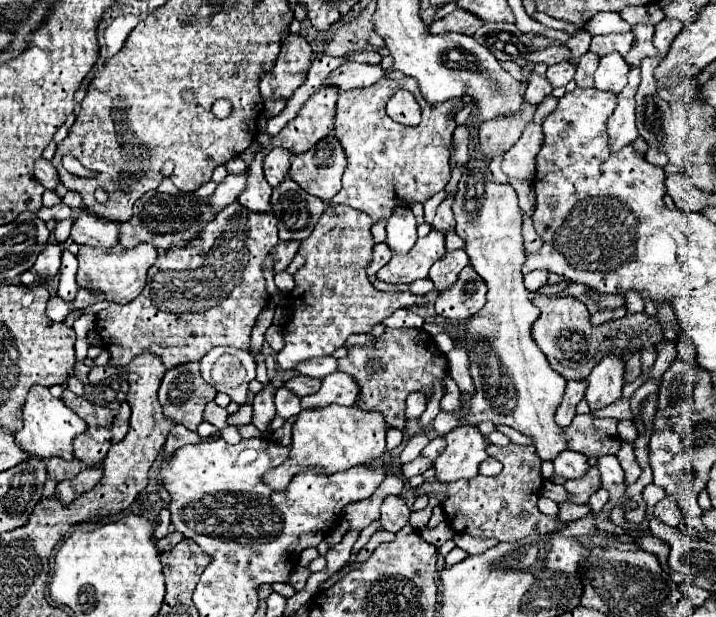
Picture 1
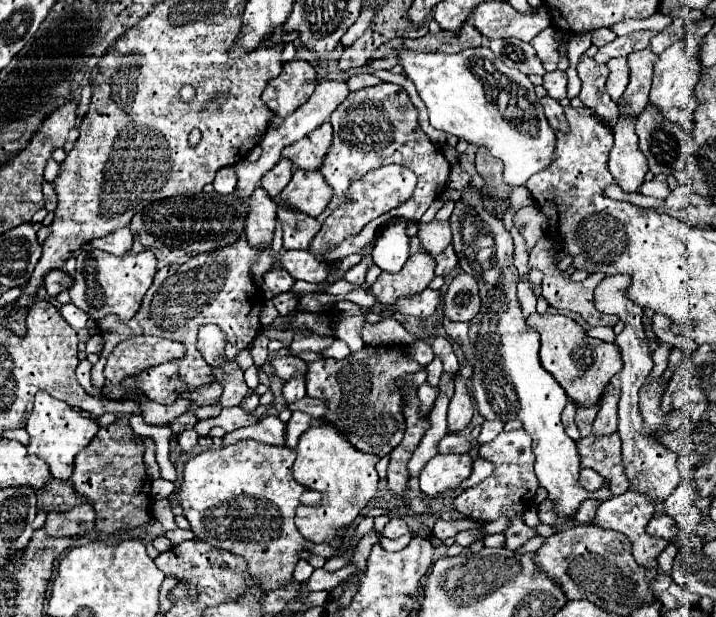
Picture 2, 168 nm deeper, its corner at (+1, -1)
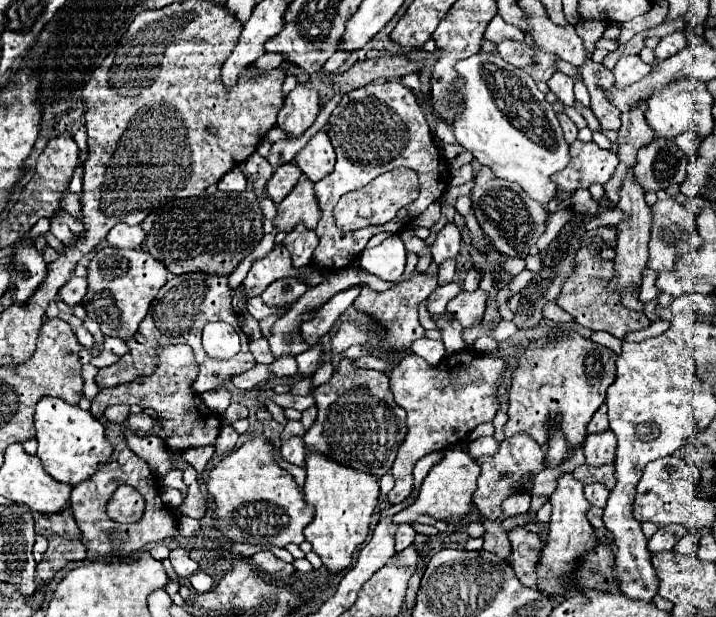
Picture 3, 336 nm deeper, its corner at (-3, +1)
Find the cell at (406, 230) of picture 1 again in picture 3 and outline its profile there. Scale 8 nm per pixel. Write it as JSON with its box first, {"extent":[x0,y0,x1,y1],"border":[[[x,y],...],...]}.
{"extent":[359,235,407,283],"border":[[[397,235],[385,239],[379,247],[365,249],[359,255],[359,265],[363,269],[367,269],[369,273],[377,275],[379,279],[391,281],[391,283],[399,281],[399,277],[403,275],[405,261],[407,261],[407,251],[405,251],[401,237],[397,237]]]}

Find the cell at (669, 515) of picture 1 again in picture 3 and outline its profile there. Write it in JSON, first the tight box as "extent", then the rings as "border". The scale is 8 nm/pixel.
{"extent":[647,525,687,553],"border":[[[665,525],[661,529],[657,529],[657,533],[647,541],[647,549],[651,553],[659,553],[659,551],[667,551],[673,549],[673,545],[687,533],[685,525]]]}

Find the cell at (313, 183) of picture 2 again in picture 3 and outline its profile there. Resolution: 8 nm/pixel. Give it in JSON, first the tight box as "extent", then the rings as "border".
{"extent":[273,179,321,231],"border":[[[301,179],[291,193],[277,205],[277,217],[273,219],[277,231],[289,231],[295,223],[303,221],[309,229],[313,229],[321,217],[321,209],[315,195],[315,183],[309,179]]]}

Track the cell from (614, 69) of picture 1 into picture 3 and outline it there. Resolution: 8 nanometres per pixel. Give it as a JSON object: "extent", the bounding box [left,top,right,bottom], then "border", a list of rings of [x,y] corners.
{"extent":[613,55,651,89],"border":[[[623,55],[613,73],[615,73],[615,87],[617,89],[623,89],[631,83],[637,83],[639,79],[643,79],[645,75],[649,75],[651,67],[639,57],[639,55]]]}

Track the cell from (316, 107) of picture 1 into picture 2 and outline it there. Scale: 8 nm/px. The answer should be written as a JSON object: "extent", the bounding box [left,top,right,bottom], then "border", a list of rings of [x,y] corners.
{"extent":[283,123,333,171],"border":[[[323,123],[321,127],[305,135],[301,141],[285,147],[283,157],[291,159],[299,169],[317,171],[323,163],[323,157],[329,151],[331,139],[333,139],[333,127],[329,123]]]}

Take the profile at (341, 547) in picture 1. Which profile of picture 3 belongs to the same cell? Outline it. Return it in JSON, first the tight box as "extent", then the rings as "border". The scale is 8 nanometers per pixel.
{"extent":[392,449,481,523],"border":[[[457,449],[447,451],[445,457],[437,465],[433,465],[429,475],[425,477],[417,501],[399,513],[395,513],[392,517],[393,522],[413,523],[413,519],[417,519],[419,515],[431,515],[439,521],[449,521],[449,523],[463,519],[471,511],[471,497],[473,497],[473,491],[477,489],[479,473],[481,473],[481,467],[469,453],[457,451]]]}

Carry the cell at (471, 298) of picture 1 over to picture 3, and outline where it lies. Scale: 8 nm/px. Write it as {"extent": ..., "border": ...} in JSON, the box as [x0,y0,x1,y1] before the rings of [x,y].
{"extent":[447,289,487,329],"border":[[[475,289],[473,293],[461,291],[455,299],[449,301],[447,311],[453,313],[453,317],[465,329],[469,329],[469,327],[481,323],[483,311],[485,311],[485,301],[487,301],[487,293],[483,289]]]}

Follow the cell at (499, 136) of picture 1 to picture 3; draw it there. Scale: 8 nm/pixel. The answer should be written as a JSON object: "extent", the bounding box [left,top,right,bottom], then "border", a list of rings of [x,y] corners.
{"extent":[471,167,545,257],"border":[[[481,167],[481,171],[475,175],[471,201],[483,233],[493,241],[493,247],[497,247],[497,251],[507,257],[527,255],[531,245],[535,245],[541,233],[545,231],[545,207],[529,199],[525,191],[513,191],[513,183],[495,177],[489,167]]]}

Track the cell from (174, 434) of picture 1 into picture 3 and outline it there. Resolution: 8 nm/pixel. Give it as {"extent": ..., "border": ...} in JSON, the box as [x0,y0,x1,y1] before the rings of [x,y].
{"extent":[281,435,305,467],"border":[[[291,435],[291,437],[283,439],[281,455],[285,461],[303,467],[305,465],[305,443],[303,443],[303,439],[299,435]]]}

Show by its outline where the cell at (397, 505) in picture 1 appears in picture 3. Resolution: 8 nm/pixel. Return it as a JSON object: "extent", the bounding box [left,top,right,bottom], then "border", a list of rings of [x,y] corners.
{"extent":[395,525,415,551],"border":[[[399,525],[397,533],[395,533],[395,549],[403,551],[405,547],[409,547],[415,539],[415,529],[411,525]]]}

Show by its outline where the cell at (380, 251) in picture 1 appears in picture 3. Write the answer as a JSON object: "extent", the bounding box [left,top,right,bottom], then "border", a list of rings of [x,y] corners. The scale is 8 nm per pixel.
{"extent":[301,285,363,345],"border":[[[353,285],[353,287],[349,287],[349,289],[345,289],[345,291],[337,293],[337,295],[333,295],[327,303],[323,303],[309,321],[301,323],[303,339],[309,345],[315,345],[321,339],[321,335],[325,335],[333,327],[333,323],[337,321],[337,317],[347,307],[353,305],[353,301],[359,297],[361,289],[363,289],[363,285]]]}

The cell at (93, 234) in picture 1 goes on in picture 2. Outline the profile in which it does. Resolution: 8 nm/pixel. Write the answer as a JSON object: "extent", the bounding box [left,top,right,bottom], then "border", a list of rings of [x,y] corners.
{"extent":[89,227,133,255],"border":[[[121,227],[117,231],[111,231],[111,237],[107,235],[105,239],[95,239],[89,243],[91,249],[101,249],[113,255],[123,255],[131,249],[133,245],[133,233],[129,227]]]}

